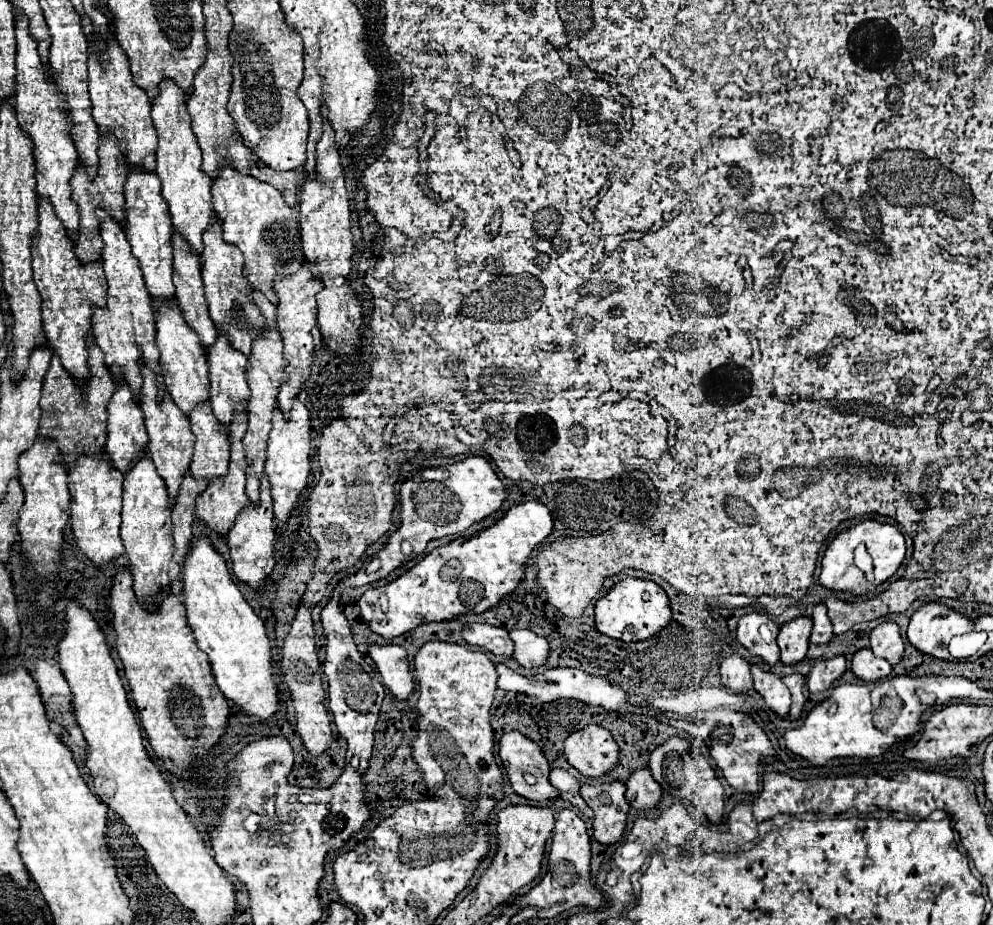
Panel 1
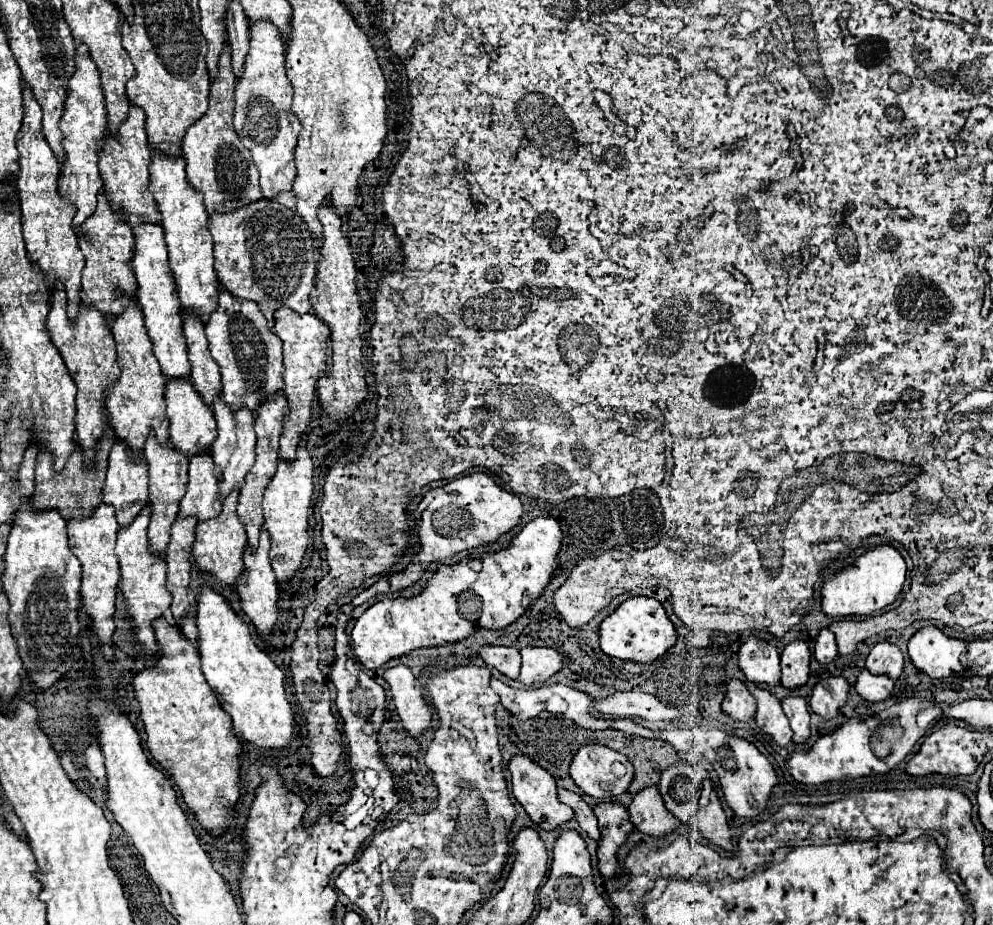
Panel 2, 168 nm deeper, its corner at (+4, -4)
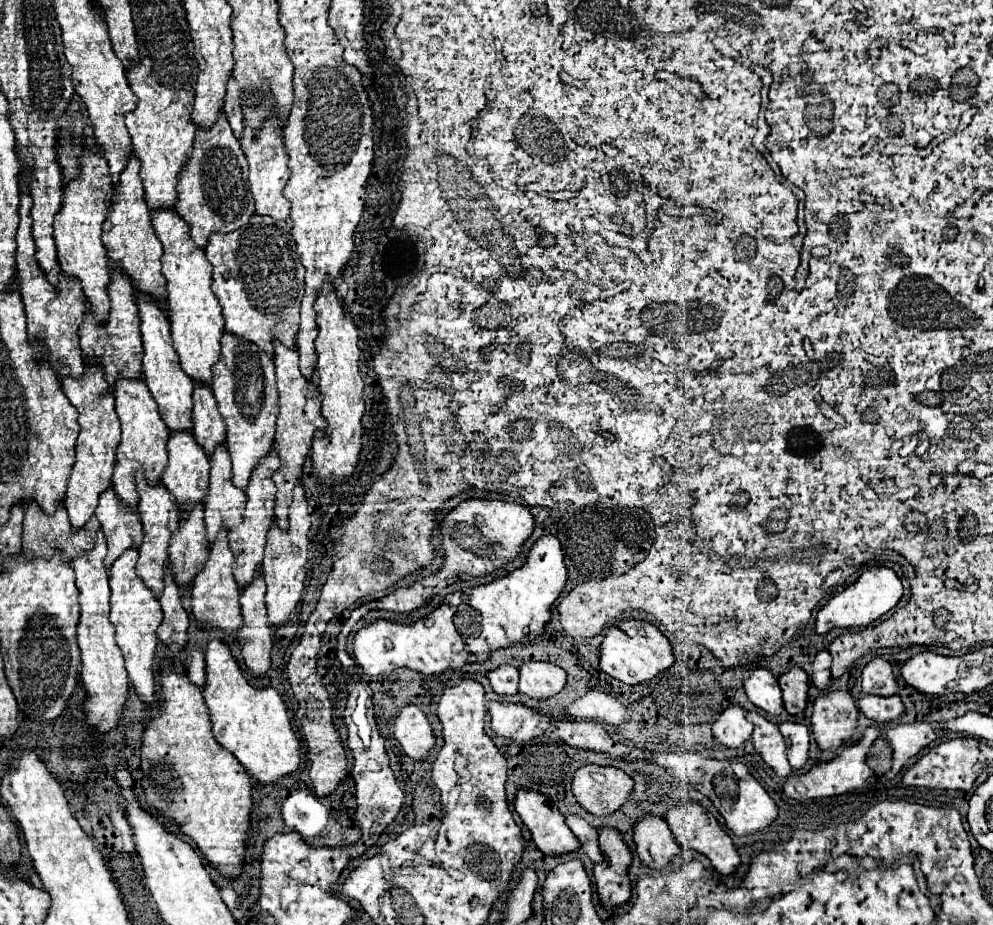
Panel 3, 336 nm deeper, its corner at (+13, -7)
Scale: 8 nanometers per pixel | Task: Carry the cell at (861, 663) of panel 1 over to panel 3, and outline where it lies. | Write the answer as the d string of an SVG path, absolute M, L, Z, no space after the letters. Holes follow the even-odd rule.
M860 696L858 700L858 708L864 712L866 718L878 722L878 724L888 724L894 722L898 718L902 718L906 714L906 708L900 700L900 696Z

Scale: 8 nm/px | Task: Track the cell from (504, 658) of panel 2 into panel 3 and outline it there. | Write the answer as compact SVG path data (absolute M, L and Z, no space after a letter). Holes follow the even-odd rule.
M508 664L492 670L488 674L488 680L490 680L494 692L500 696L512 696L518 692L518 670L510 668Z

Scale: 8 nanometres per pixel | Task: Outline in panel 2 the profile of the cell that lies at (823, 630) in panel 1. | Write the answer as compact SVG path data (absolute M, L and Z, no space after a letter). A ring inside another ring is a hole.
M821 629L819 631L817 641L815 641L813 655L823 665L835 659L835 655L837 655L837 643L835 643L835 637L833 637L833 633L829 629Z

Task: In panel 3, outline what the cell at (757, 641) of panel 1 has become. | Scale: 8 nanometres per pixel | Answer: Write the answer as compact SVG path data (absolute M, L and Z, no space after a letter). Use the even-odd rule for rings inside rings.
M750 668L748 672L750 678L744 682L744 690L750 702L772 716L782 714L784 702L782 702L782 690L778 686L776 676L772 676L770 670L762 670L762 668Z

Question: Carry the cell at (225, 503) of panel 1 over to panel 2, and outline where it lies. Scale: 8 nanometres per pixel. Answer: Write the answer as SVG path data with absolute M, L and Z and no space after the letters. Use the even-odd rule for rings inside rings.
M231 491L225 499L223 499L223 509L217 517L213 519L205 519L199 521L195 527L195 543L193 543L193 557L197 561L197 565L203 571L209 571L217 577L217 581L225 583L225 585L235 585L235 581L239 579L239 573L243 571L243 549L247 543L247 535L245 535L245 527L243 521L239 519L235 505L237 505L237 495L239 491Z

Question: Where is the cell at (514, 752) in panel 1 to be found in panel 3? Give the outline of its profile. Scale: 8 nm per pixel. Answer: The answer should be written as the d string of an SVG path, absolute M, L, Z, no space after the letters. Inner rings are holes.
M518 792L514 806L528 826L538 850L546 856L562 856L580 850L564 816L546 800L546 796L538 796L538 792Z

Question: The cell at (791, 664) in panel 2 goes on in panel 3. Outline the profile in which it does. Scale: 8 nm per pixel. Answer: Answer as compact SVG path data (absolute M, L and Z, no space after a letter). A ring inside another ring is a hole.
M794 666L778 678L778 684L780 684L782 694L784 694L786 712L790 716L804 714L804 710L808 706L808 688L810 688L806 672L802 668Z

